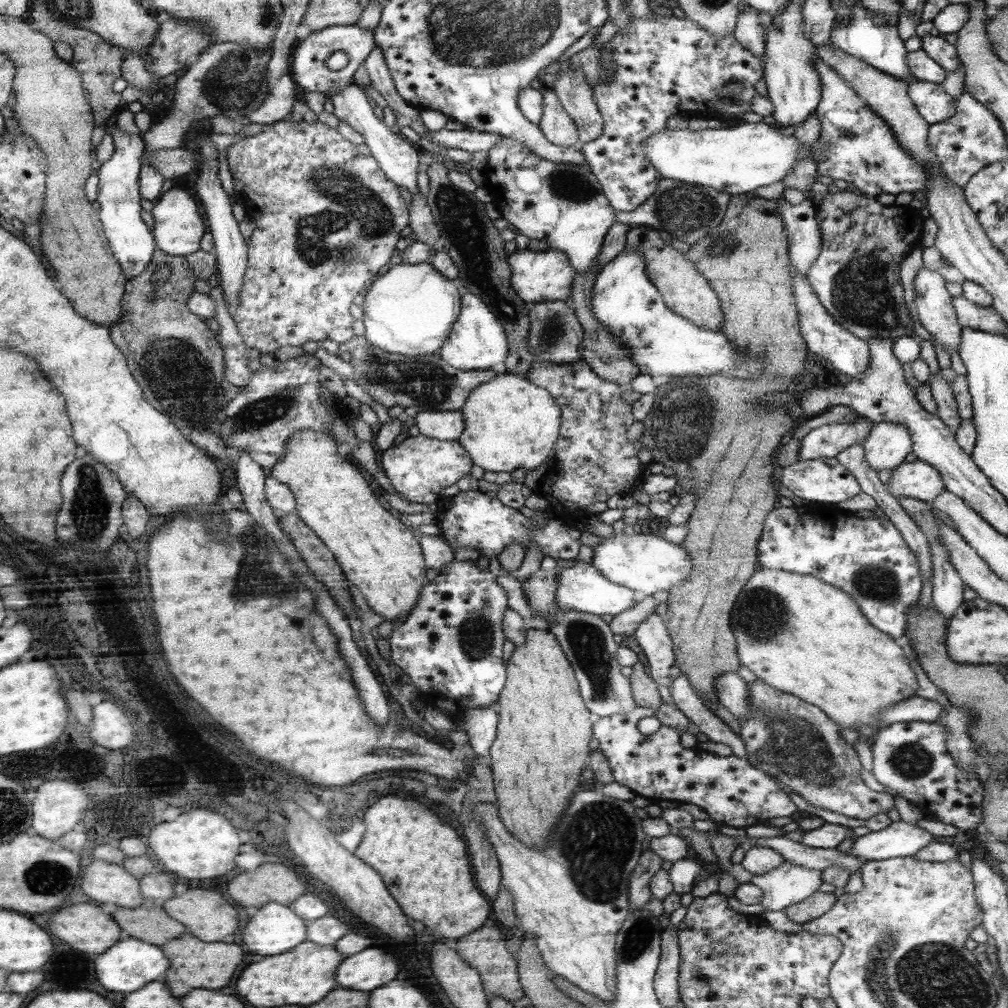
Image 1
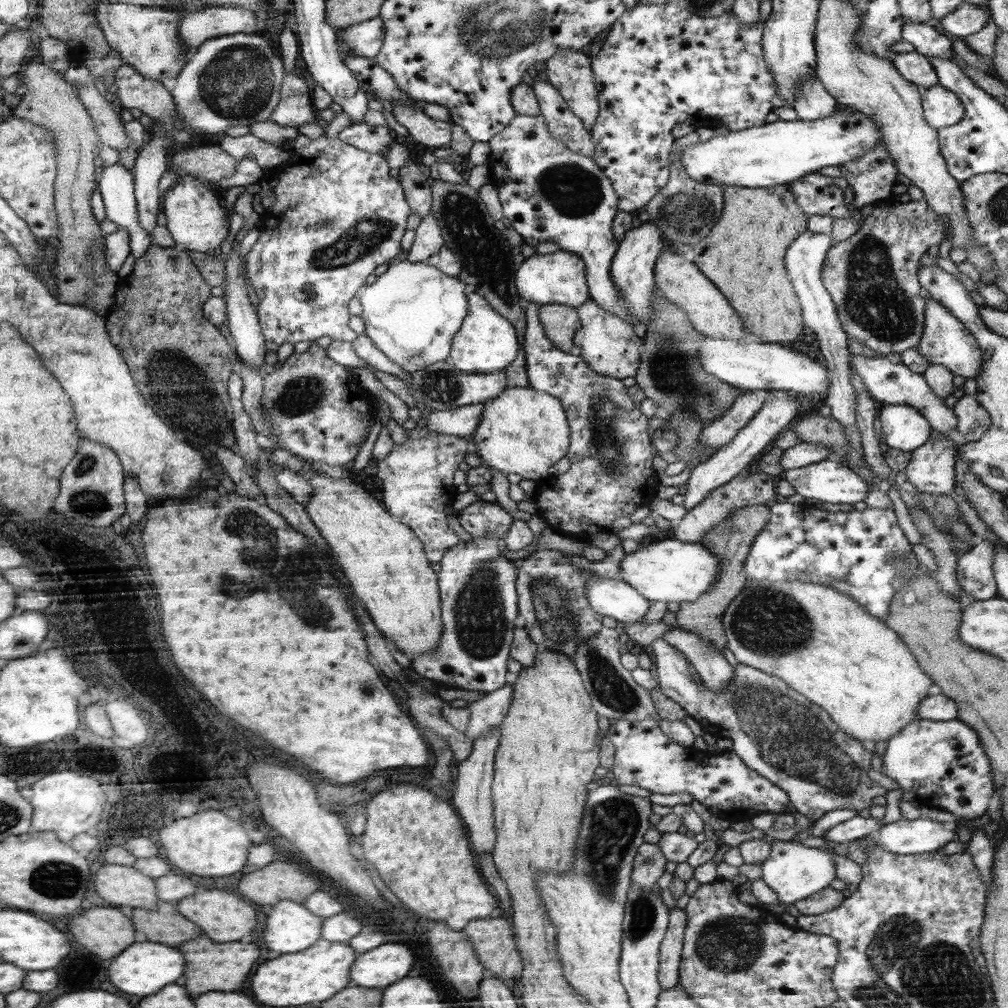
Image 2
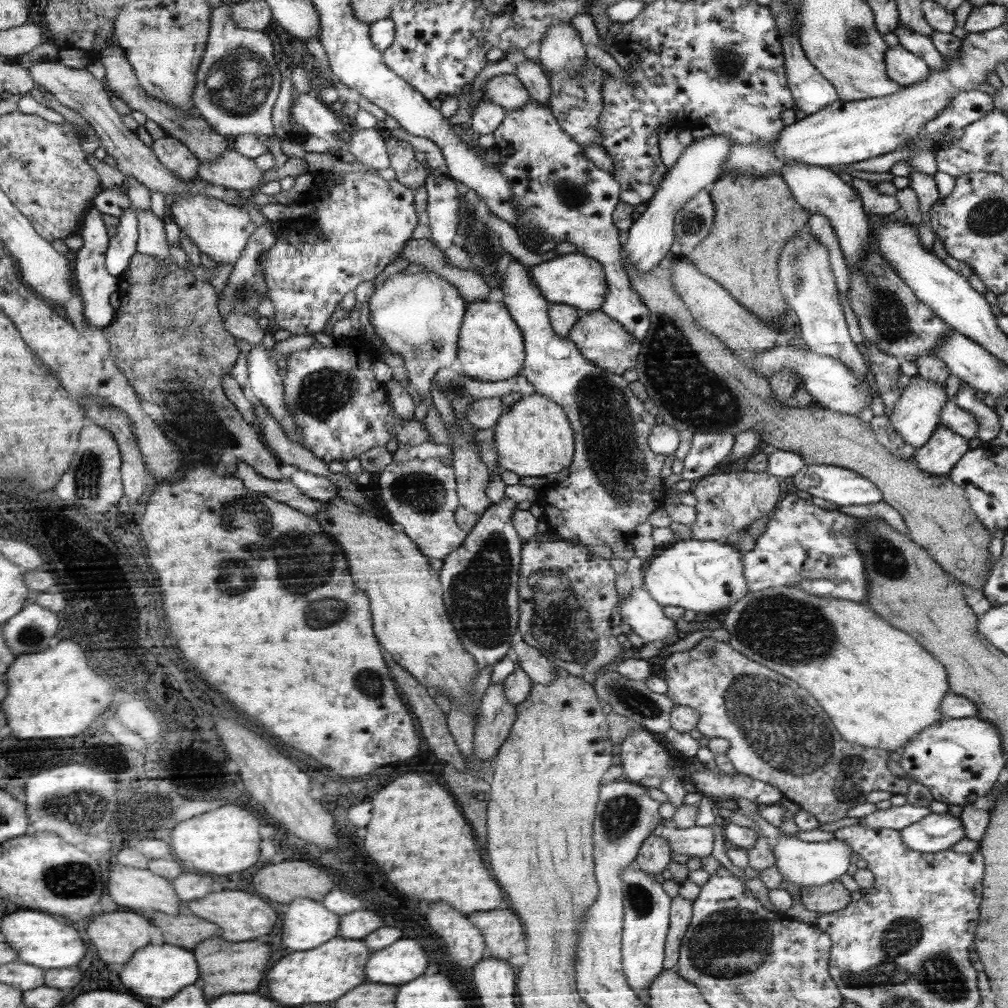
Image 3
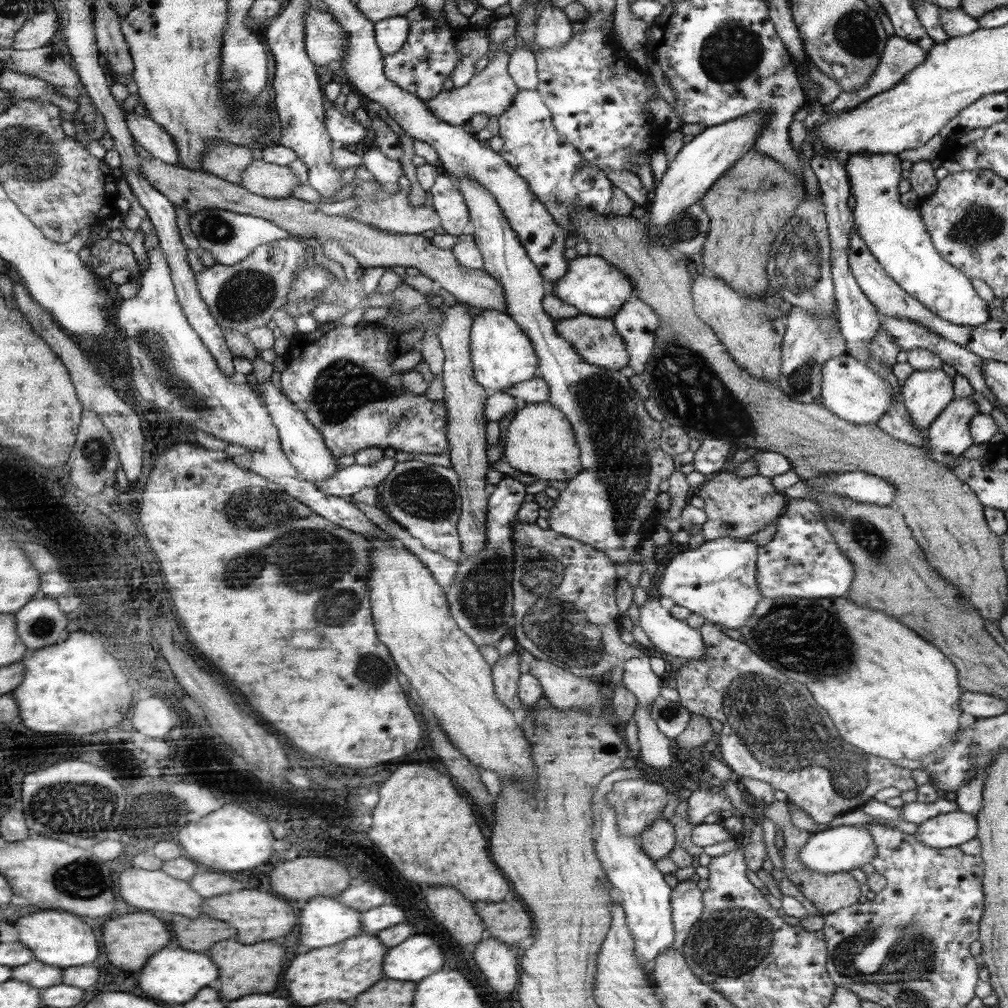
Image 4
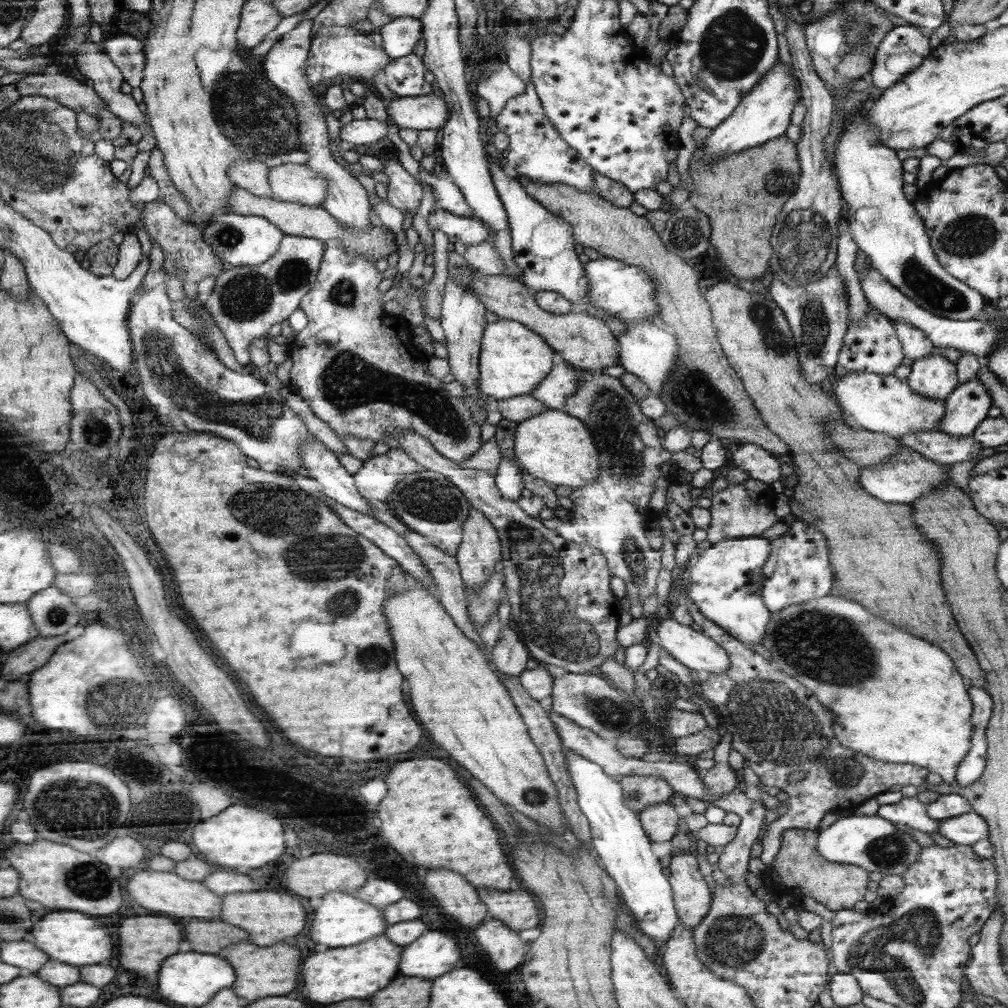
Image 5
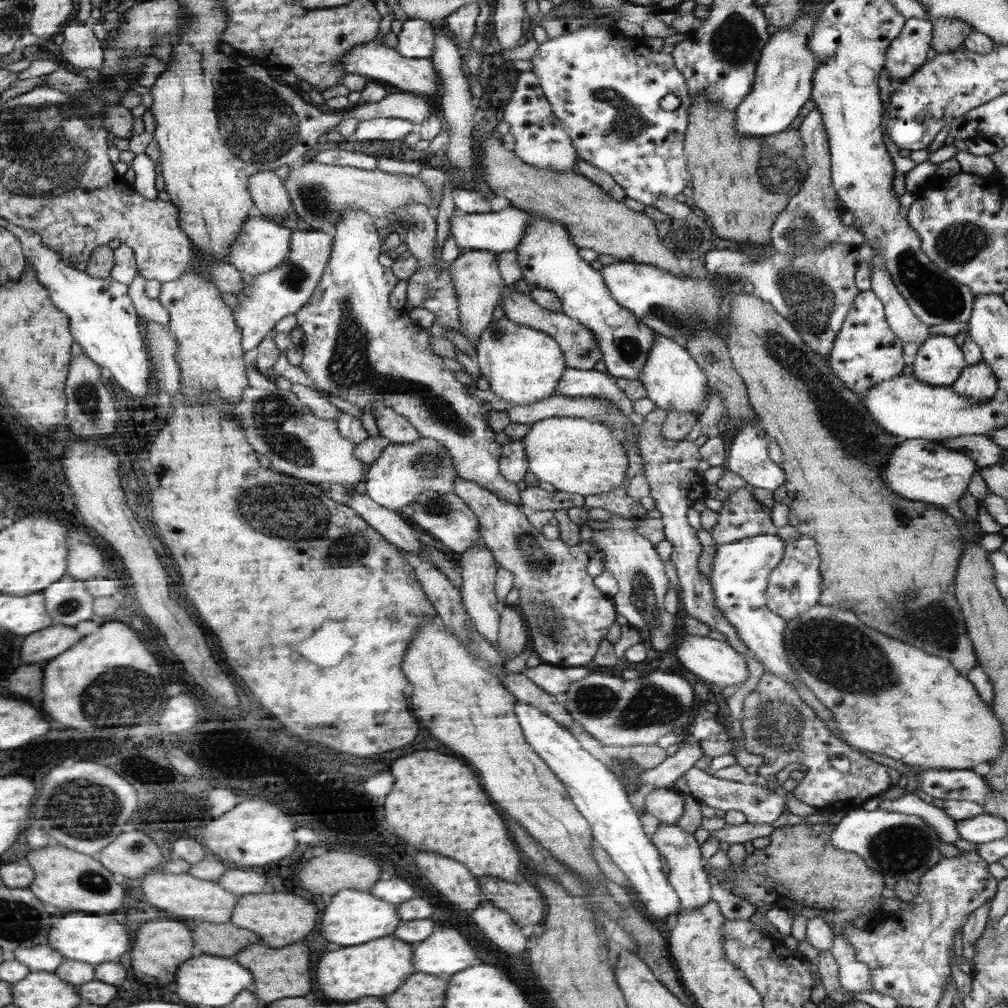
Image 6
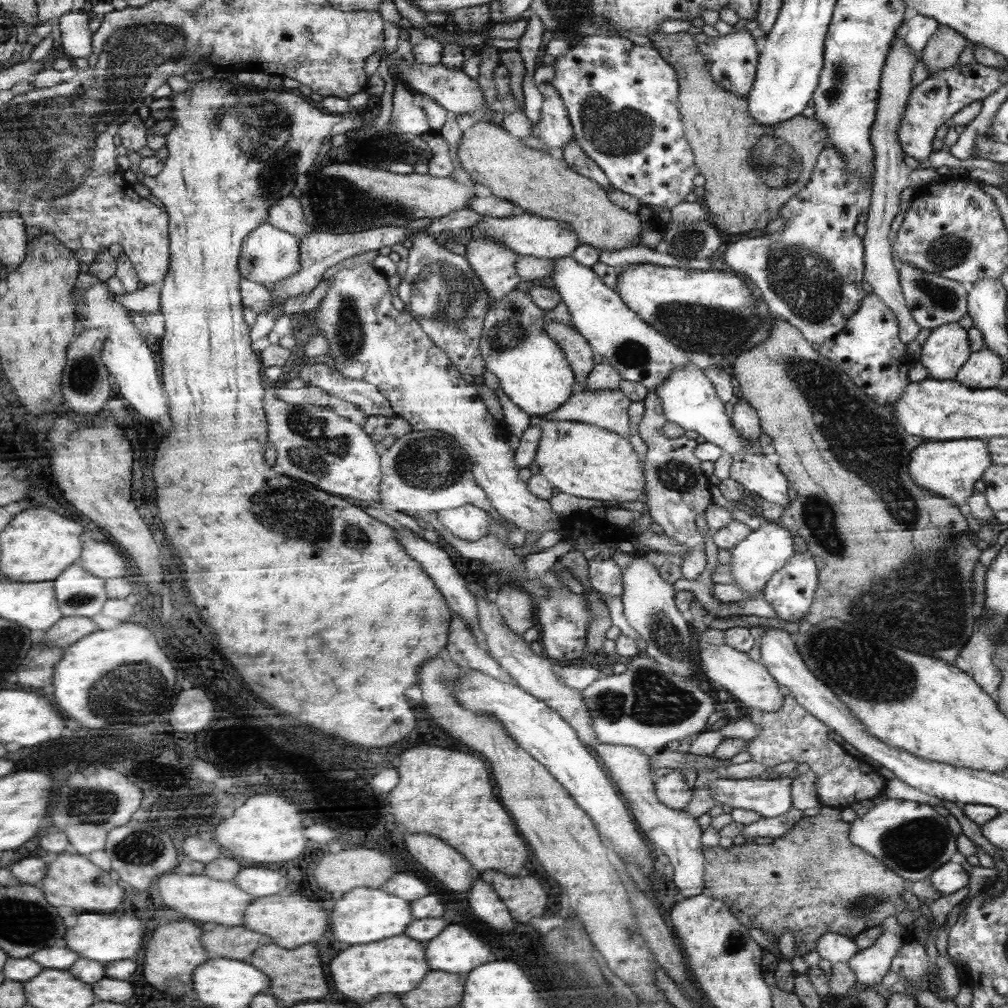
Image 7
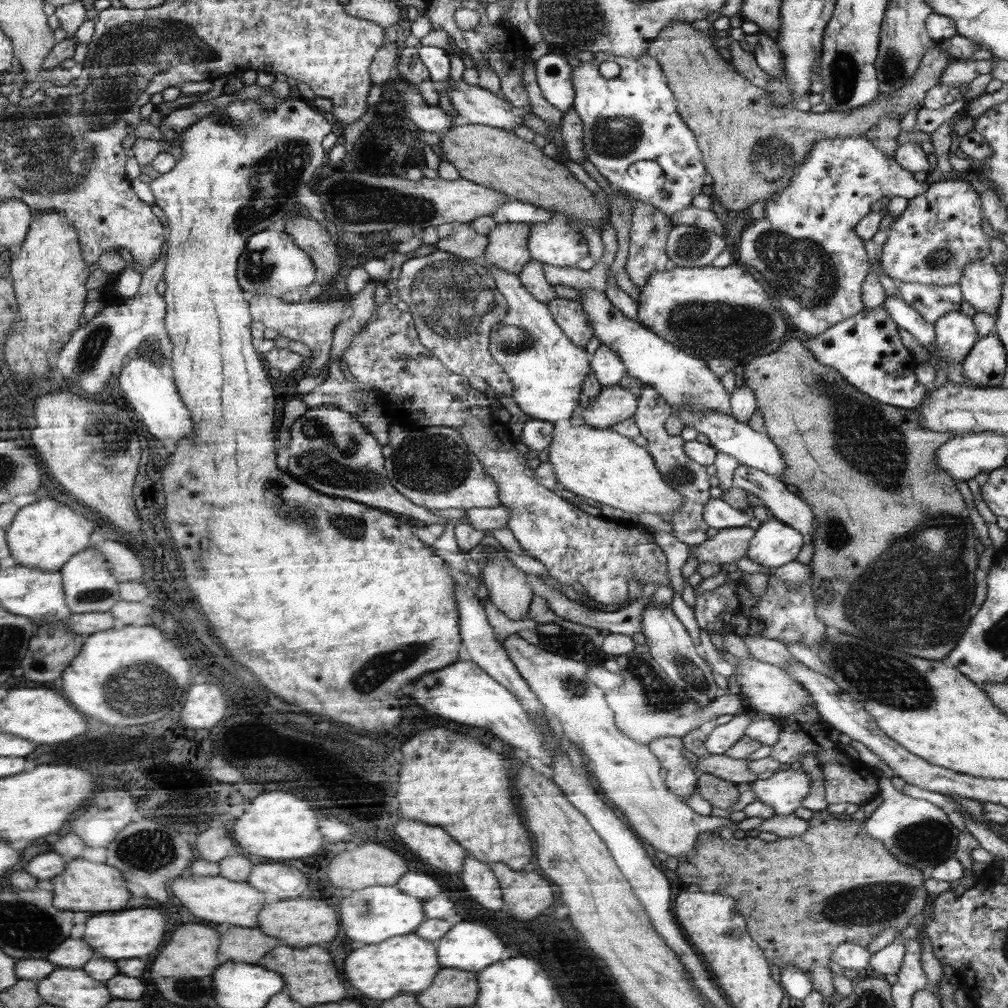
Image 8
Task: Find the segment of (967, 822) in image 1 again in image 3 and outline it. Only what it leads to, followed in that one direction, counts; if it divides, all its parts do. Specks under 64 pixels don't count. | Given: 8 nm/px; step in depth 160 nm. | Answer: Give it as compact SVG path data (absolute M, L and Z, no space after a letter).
M980 717L941 720L915 736L899 753L902 756L898 762L900 766L914 777L914 782L926 786L934 800L961 807L974 804L979 797L996 788L998 774L1004 770L1007 761L998 727Z

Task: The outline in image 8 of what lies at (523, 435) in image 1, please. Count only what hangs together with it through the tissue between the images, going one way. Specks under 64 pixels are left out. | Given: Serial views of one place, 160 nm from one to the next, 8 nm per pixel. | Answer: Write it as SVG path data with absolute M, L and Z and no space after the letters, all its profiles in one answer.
M567 420L554 423L554 426L548 452L561 492L592 498L602 505L632 514L658 514L664 521L670 520L671 514L685 504L682 493L666 480L648 450L629 437L612 428L573 426Z

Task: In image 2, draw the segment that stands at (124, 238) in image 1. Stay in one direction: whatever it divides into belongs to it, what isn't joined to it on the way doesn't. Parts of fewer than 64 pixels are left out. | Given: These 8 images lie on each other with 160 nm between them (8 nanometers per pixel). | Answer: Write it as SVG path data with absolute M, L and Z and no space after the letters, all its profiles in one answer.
M119 162L104 166L99 191L108 220L129 232L131 253L140 258L151 246L152 236L141 227L132 168Z

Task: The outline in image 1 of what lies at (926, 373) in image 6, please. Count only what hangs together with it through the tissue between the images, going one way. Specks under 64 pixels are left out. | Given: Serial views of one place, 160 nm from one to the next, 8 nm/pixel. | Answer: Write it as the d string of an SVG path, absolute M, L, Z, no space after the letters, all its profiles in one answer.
M878 421L873 423L870 429L870 436L864 441L865 461L868 461L869 467L876 472L882 469L896 468L905 460L912 457L912 438L906 425L895 423L894 421Z

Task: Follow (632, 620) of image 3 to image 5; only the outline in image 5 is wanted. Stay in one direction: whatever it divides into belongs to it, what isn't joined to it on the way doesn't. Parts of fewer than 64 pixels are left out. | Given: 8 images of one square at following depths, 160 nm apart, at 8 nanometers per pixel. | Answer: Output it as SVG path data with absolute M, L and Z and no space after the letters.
M668 613L662 614L652 623L653 635L660 646L664 647L680 664L688 667L690 671L706 670L710 674L725 674L731 667L731 656L722 644L704 632L695 631L689 625L680 624Z

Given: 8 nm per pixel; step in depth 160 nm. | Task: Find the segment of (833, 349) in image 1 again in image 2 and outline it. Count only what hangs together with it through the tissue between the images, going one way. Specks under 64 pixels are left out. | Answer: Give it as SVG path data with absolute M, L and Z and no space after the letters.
M851 355L849 366L862 378L864 386L877 402L883 405L907 404L917 408L928 420L934 430L950 432L956 430L958 417L953 408L949 408L946 401L940 398L927 384L922 374L911 372L904 364L892 364L887 356L866 357L865 355Z

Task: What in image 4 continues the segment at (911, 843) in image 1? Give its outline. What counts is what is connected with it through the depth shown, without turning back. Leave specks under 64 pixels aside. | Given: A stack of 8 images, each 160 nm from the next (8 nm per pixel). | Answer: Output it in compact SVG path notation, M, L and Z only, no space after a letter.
M950 812L926 820L918 826L914 836L930 848L952 848L976 839L978 822L972 814Z

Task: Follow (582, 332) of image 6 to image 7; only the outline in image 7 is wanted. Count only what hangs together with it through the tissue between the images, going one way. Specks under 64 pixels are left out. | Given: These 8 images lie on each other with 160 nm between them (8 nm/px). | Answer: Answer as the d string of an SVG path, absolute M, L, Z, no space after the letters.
M546 317L544 328L550 337L557 342L565 352L569 365L576 374L576 383L586 383L590 372L595 367L592 355L594 350L586 338L568 324L552 321Z

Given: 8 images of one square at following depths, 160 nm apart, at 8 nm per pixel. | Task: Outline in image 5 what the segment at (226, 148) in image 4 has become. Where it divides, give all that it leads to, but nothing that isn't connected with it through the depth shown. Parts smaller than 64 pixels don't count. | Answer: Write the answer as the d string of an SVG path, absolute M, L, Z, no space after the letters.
M237 160L231 164L230 178L234 184L251 192L254 196L273 198L273 190L269 183L269 167L258 160Z

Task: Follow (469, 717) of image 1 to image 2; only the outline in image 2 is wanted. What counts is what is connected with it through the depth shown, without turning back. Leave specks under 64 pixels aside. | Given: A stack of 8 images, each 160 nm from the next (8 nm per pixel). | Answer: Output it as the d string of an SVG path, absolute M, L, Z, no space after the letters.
M505 684L501 689L489 692L482 699L468 704L470 724L466 736L475 739L483 737L494 725L504 720L513 701L513 684Z

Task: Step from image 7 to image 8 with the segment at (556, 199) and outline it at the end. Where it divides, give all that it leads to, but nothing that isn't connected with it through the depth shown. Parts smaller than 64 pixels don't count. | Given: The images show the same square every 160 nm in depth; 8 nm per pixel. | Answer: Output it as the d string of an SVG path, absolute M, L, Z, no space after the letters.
M461 121L440 134L440 137L441 156L445 156L457 168L462 178L474 181L474 184L498 189L498 192L506 193L511 199L552 209L557 215L564 213L570 220L573 217L591 220L598 232L604 213L610 215L610 209L596 202L596 193L586 189L563 162L548 157L533 142L527 142L513 131Z

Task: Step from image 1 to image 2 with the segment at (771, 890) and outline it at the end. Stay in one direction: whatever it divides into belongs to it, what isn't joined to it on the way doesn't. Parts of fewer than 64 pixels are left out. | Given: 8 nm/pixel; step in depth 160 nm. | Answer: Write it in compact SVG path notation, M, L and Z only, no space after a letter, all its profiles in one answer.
M776 839L771 842L770 856L762 866L762 879L772 890L778 894L782 903L788 905L812 896L823 888L830 887L836 878L836 867L832 854L824 852L820 845L810 848L804 844Z

